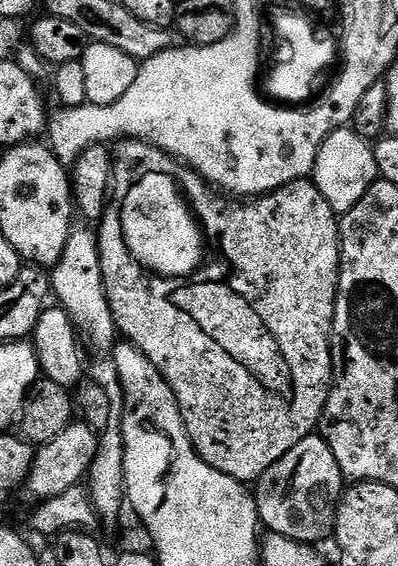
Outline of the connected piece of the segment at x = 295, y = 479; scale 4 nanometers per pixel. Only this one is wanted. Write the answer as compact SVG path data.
M321 434L304 437L300 445L288 449L288 453L257 480L257 487L258 518L267 532L311 545L318 545L321 539L329 540L333 536L344 480L336 457L332 457L332 449Z

